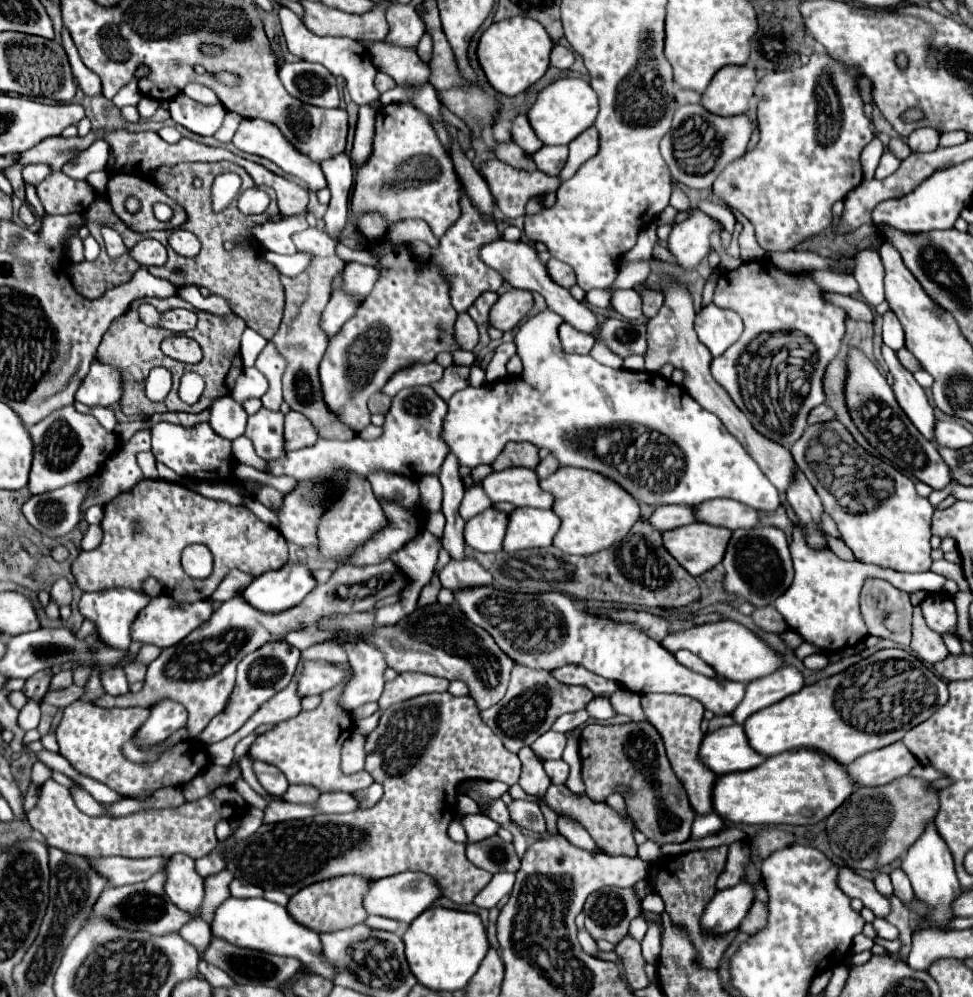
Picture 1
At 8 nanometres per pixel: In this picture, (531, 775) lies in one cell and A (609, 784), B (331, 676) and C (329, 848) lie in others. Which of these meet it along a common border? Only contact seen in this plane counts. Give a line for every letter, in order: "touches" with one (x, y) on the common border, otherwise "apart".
A: apart
B: apart
C: touches (520, 766)

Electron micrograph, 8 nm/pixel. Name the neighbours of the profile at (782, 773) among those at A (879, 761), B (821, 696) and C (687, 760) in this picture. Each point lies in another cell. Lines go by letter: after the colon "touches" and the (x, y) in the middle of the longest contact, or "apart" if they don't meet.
A: touches (849, 776)
B: touches (810, 749)
C: touches (711, 793)

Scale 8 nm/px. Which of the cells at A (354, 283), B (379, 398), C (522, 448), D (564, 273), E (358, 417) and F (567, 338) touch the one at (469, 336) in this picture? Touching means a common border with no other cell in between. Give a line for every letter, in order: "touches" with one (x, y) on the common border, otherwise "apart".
A: apart
B: apart
C: apart
D: apart
E: touches (452, 332)
F: apart

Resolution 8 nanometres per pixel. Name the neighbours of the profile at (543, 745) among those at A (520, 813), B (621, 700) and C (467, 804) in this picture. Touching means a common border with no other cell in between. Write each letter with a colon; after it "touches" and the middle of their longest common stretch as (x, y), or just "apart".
A: apart
B: apart
C: apart

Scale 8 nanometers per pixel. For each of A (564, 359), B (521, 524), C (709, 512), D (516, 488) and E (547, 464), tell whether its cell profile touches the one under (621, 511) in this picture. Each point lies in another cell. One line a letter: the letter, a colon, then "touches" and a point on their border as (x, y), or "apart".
A: touches (606, 478)
B: touches (558, 525)
C: apart
D: touches (548, 492)
E: touches (549, 474)

